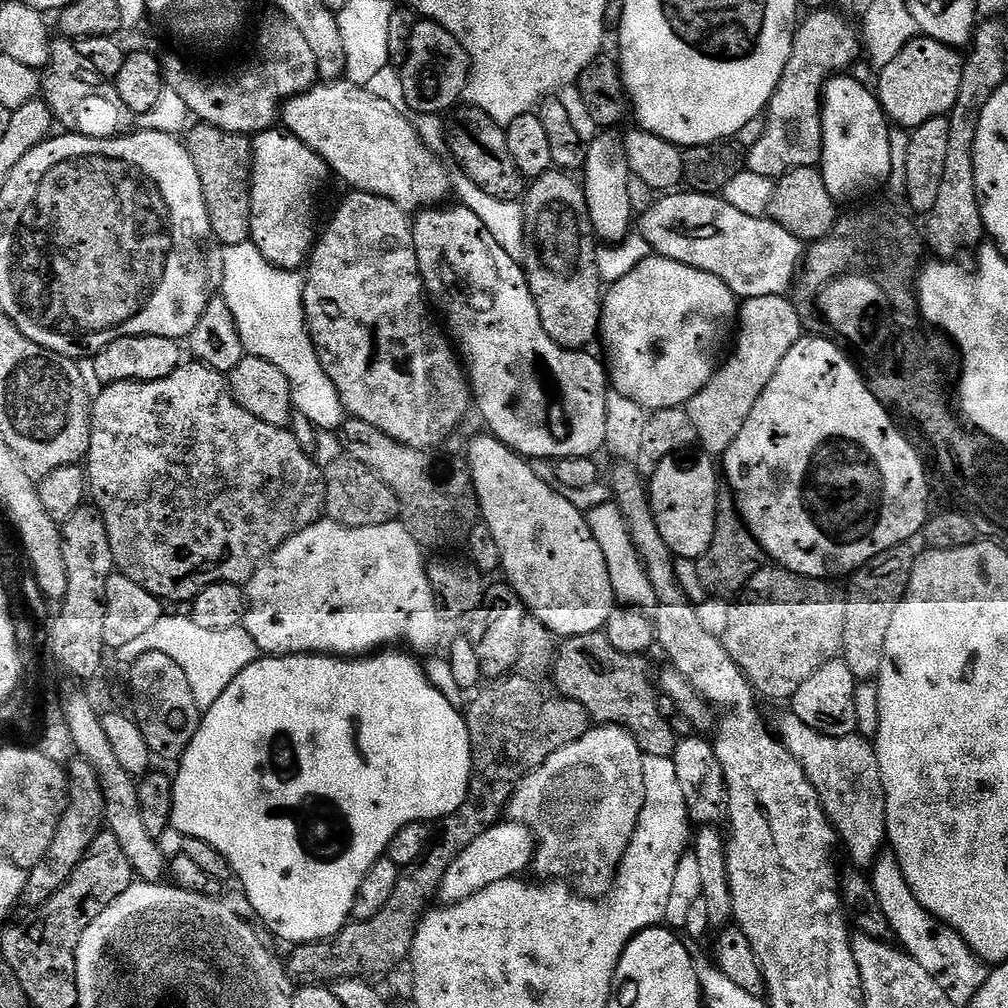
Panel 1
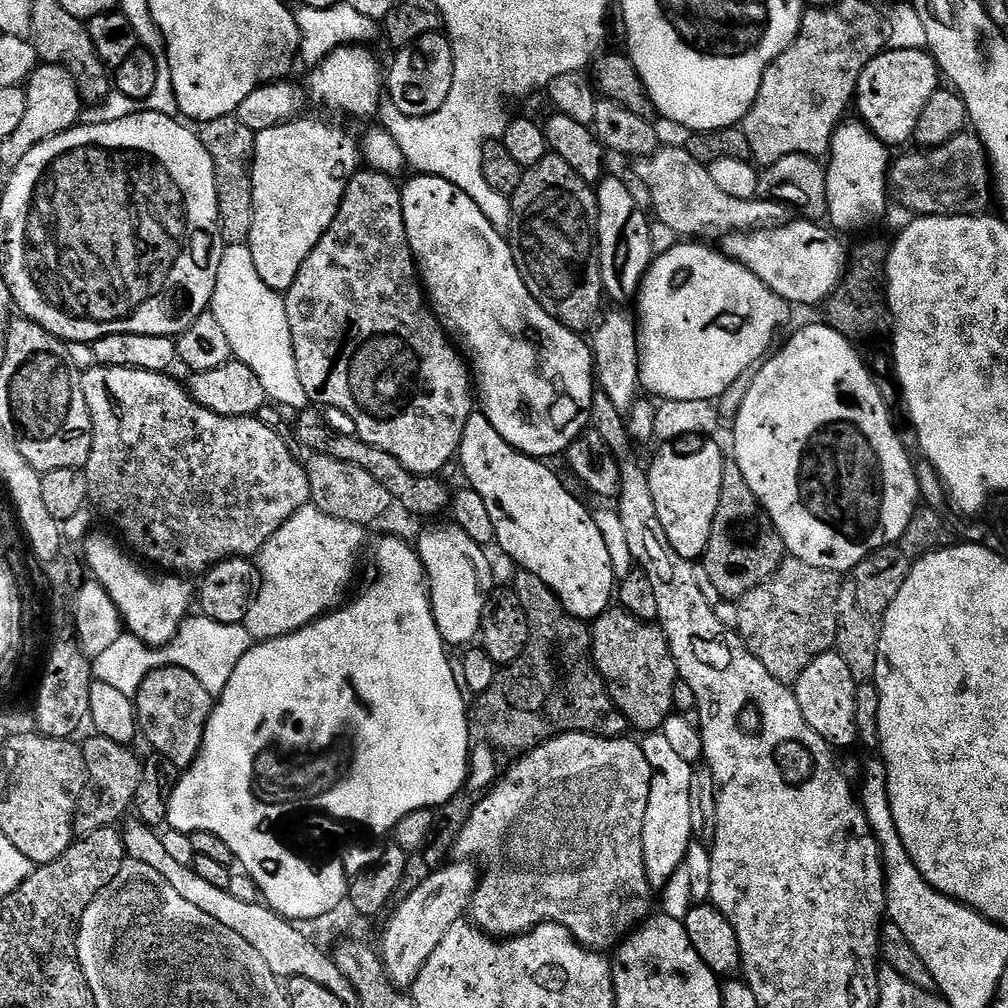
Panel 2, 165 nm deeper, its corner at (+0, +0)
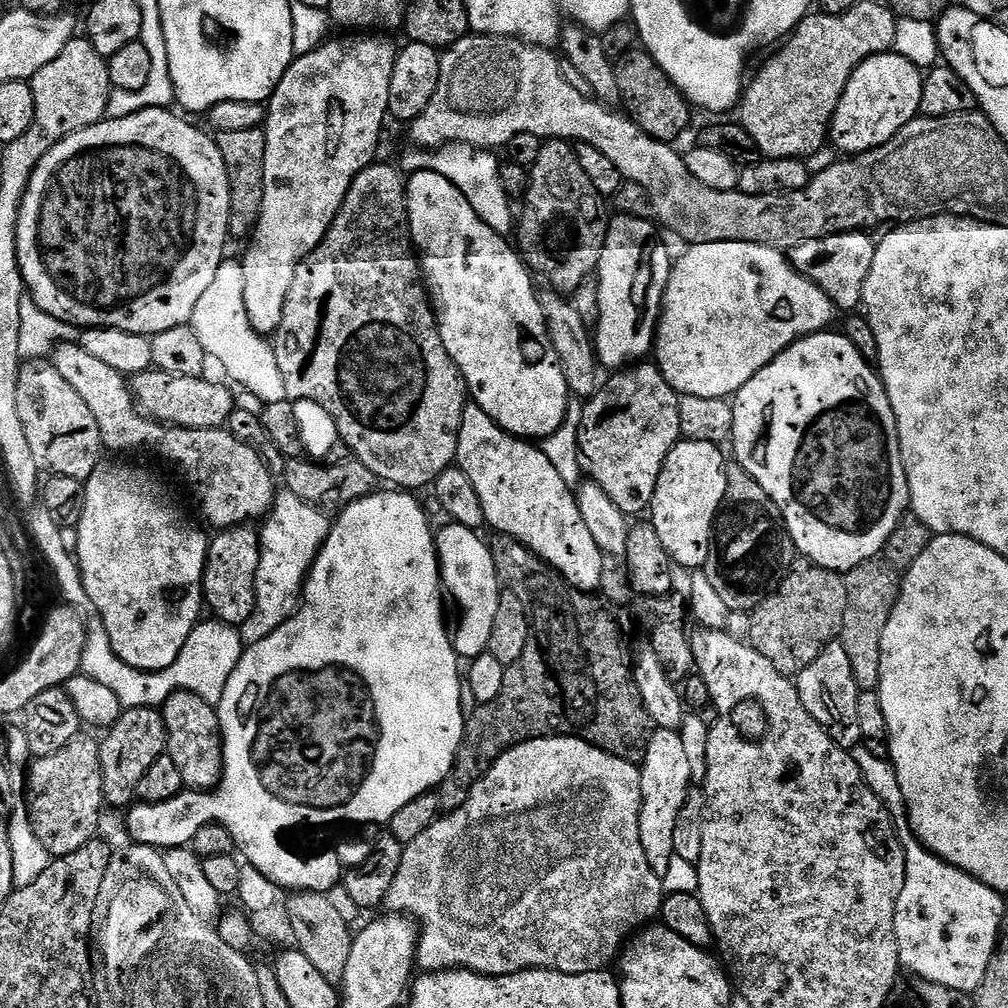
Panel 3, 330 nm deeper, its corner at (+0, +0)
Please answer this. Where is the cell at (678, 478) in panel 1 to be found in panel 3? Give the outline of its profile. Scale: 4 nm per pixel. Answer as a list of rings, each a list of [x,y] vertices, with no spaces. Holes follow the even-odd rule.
[[[682,438],[670,450],[662,466],[662,474],[658,474],[658,486],[654,486],[650,509],[650,523],[654,530],[658,530],[658,539],[662,541],[662,546],[666,546],[666,554],[670,554],[673,565],[681,569],[703,569],[710,558],[712,529],[716,526],[716,515],[720,513],[726,494],[726,457],[720,452],[723,452],[721,445]]]

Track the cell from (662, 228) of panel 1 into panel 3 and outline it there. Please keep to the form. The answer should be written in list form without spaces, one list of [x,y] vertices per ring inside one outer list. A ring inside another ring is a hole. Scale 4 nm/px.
[[[864,230],[855,232],[833,232],[827,236],[820,236],[817,240],[802,242],[797,248],[791,249],[790,259],[793,267],[797,268],[806,279],[814,282],[832,300],[837,309],[848,312],[851,308],[859,309],[864,299],[866,278],[870,274],[870,266],[874,266],[874,254],[877,241],[871,240],[869,233]]]

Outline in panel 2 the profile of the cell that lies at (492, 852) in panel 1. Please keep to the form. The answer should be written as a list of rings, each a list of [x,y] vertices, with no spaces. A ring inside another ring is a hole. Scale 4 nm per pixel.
[[[450,862],[437,868],[430,878],[426,878],[426,882],[422,882],[422,886],[407,893],[403,897],[404,901],[401,899],[395,905],[396,913],[389,918],[384,928],[384,937],[378,943],[378,951],[389,980],[401,990],[411,989],[422,966],[426,966],[426,958],[430,958],[430,954],[438,950],[438,942],[446,938],[446,930],[461,923],[463,916],[460,915],[463,912],[465,915],[471,905],[478,883],[477,869],[468,862],[455,863]]]

